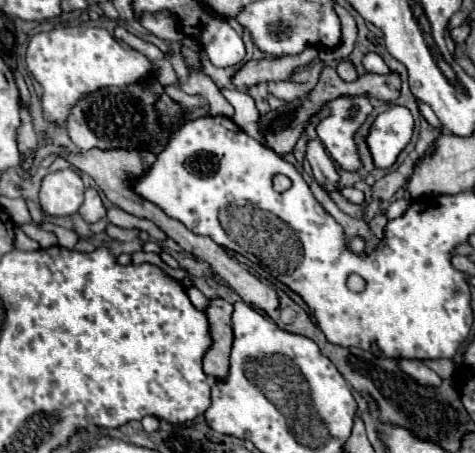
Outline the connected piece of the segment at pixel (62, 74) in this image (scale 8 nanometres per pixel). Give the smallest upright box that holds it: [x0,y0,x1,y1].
[26,26,152,124]

